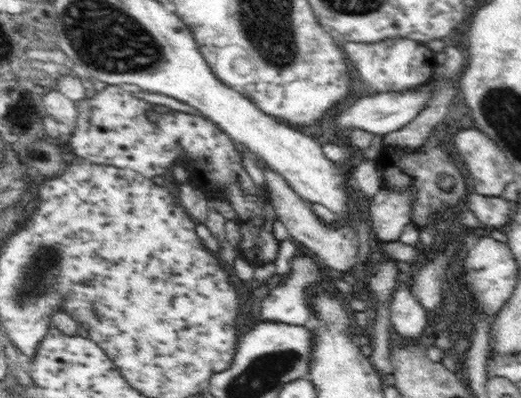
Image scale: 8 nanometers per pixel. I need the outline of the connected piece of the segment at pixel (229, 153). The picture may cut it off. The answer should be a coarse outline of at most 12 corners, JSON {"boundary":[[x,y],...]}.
{"boundary":[[151,110],[184,152],[189,184],[237,214],[239,255],[275,262],[277,215],[243,155],[203,115]]}

